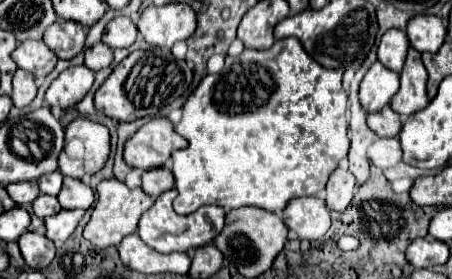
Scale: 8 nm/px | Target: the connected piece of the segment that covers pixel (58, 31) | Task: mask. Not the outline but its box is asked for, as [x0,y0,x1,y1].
[43,20,85,60]

